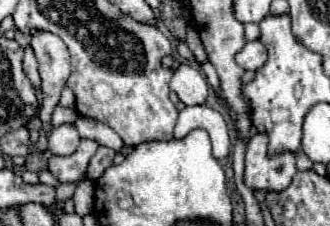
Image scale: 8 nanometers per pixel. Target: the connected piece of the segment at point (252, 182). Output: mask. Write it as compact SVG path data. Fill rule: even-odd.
M252 133L246 147L246 169L244 169L244 185L252 191L284 191L296 171L296 155L292 153L278 153L274 157L266 155L268 137L264 133Z

